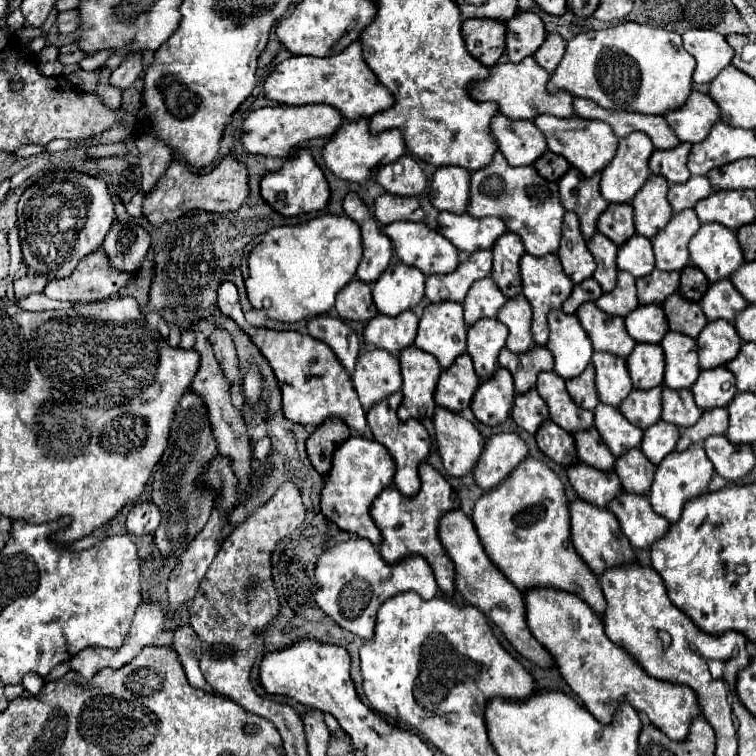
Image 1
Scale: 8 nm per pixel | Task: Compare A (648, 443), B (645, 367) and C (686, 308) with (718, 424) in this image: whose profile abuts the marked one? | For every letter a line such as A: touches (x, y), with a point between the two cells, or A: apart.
A: touches (678, 439)
B: apart
C: apart

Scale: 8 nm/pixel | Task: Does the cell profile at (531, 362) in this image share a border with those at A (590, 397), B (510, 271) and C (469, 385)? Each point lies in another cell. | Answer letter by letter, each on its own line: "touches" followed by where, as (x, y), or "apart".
A: apart
B: apart
C: apart

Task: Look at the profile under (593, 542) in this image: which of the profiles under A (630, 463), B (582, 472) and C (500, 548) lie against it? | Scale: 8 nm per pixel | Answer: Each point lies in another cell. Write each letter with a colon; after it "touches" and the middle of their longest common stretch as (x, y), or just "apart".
A: apart
B: touches (591, 504)
C: touches (575, 548)

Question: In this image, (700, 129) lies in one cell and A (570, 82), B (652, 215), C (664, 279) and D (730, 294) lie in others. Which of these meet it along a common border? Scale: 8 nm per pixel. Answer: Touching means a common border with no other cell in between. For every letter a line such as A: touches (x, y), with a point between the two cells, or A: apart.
A: touches (680, 105)
B: apart
C: apart
D: apart

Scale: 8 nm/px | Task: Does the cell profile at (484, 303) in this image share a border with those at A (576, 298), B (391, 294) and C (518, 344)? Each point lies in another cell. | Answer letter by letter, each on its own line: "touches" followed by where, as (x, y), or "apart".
A: apart
B: apart
C: touches (500, 308)

